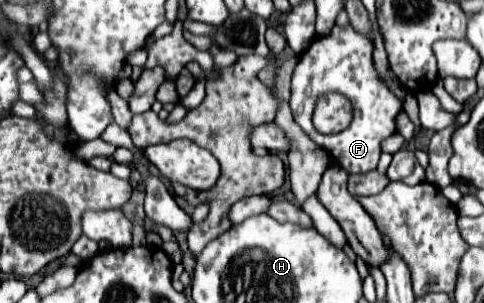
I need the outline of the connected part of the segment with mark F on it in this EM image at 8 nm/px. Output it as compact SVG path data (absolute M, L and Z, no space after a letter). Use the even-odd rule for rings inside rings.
M335 26L331 34L317 38L307 50L299 54L299 62L291 78L291 110L295 122L309 134L313 142L323 146L349 174L369 172L377 168L381 156L381 142L397 132L395 118L403 112L403 100L399 100L389 86L379 78L373 66L373 44L369 38L357 34L351 26ZM339 92L353 106L351 124L339 134L321 134L315 130L311 118L313 108L321 94Z

